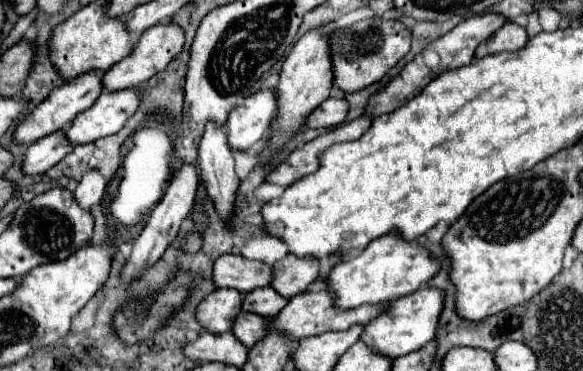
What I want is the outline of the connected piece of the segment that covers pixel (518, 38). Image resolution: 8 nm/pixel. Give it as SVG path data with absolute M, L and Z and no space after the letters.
M505 23L493 37L489 37L481 47L477 47L475 57L485 57L491 53L501 53L501 51L519 51L527 45L527 31L519 27L517 23Z

